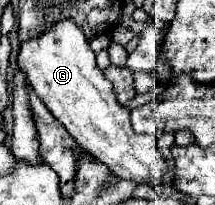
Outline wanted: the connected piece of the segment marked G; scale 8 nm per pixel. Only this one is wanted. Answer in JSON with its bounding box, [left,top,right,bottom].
[18,19,166,187]

